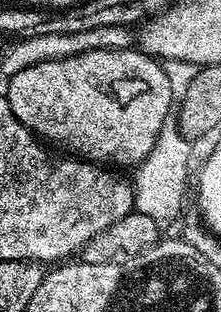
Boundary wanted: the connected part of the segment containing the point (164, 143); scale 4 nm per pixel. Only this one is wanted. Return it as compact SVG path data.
M171 109L165 116L164 125L157 136L154 148L136 169L137 176L133 178L135 207L134 209L148 215L161 226L176 222L184 211L183 202L189 180L189 162L191 160L192 143L179 131L179 113Z

